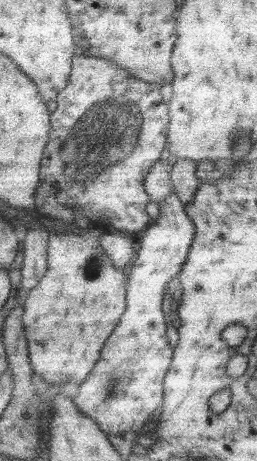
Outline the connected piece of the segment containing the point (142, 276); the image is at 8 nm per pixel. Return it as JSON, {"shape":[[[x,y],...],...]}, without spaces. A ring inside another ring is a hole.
{"shape":[[[171,191],[162,202],[157,204],[158,216],[152,219],[147,228],[139,234],[135,241],[134,262],[132,262],[132,266],[125,269],[124,311],[120,315],[112,335],[106,339],[96,365],[90,369],[90,375],[86,375],[86,379],[78,387],[78,393],[72,399],[74,406],[85,417],[96,422],[96,426],[105,434],[121,434],[130,430],[137,432],[148,417],[154,411],[159,410],[162,403],[161,387],[172,356],[172,349],[170,349],[164,333],[166,321],[164,321],[161,309],[162,298],[166,287],[172,286],[178,279],[178,272],[186,260],[186,254],[192,243],[194,226],[184,211],[184,204],[180,202],[174,192]]]}

